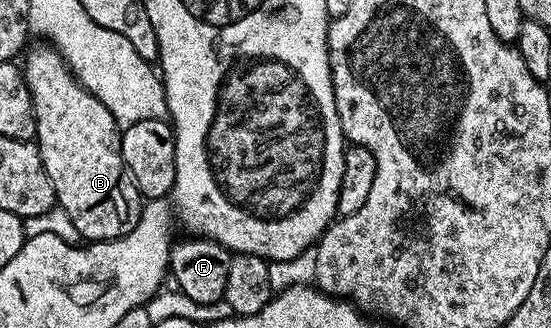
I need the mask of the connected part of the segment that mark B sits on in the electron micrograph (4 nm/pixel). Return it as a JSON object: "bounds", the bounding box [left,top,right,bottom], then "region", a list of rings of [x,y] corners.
{"bounds":[22,42,142,241],"region":[[[40,42],[37,48],[31,48],[32,47],[29,47],[27,51],[23,53],[22,71],[26,78],[26,86],[32,95],[32,105],[34,106],[34,118],[36,119],[36,138],[34,142],[40,148],[42,166],[46,170],[46,174],[54,186],[57,205],[62,210],[66,210],[66,214],[70,214],[70,222],[74,222],[74,227],[78,230],[78,234],[85,241],[117,240],[126,234],[130,234],[130,230],[134,230],[134,226],[138,226],[142,197],[140,191],[136,189],[135,182],[132,181],[132,175],[130,175],[127,168],[124,167],[124,159],[120,153],[120,134],[122,131],[120,125],[114,122],[114,114],[110,114],[110,110],[106,110],[106,106],[102,106],[102,102],[98,102],[98,98],[94,98],[94,94],[87,92],[86,89],[76,81],[76,75],[71,72],[68,68],[68,64],[55,48],[44,42]]]}

